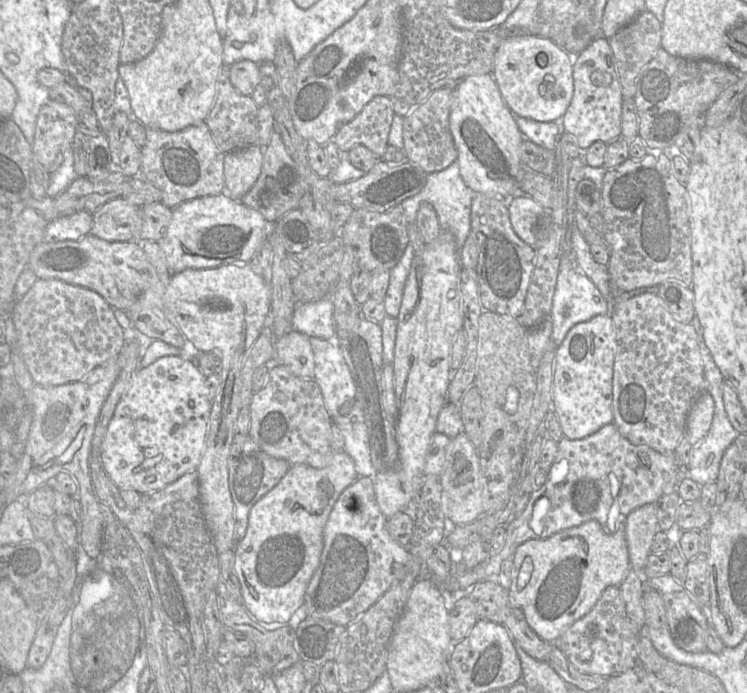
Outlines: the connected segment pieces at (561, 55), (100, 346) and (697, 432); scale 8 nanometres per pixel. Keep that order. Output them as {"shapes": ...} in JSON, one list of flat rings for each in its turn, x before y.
{"shapes":[[[516,35,498,47,491,75,511,112,539,122,560,122,573,96,574,56,550,39]],[[37,279,28,292,17,299,12,320,18,335,18,346,33,380,44,387,76,382,96,367,115,358,128,333,116,320,113,308,96,291,58,279]],[[707,391,693,403,686,420,686,431,690,444,697,445,707,434,713,421,715,404]]]}

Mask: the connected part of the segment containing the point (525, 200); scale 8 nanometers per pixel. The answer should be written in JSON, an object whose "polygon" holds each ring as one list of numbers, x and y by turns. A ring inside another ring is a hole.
{"polygon":[[527,195,515,196,508,207,514,232,531,247,538,245,536,228,545,209]]}

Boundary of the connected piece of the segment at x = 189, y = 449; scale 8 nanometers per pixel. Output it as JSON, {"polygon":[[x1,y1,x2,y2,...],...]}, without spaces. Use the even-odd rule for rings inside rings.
{"polygon":[[180,355,164,356,138,370,118,402,101,445,103,469,120,489,156,492,182,475,197,471,205,451,212,400,199,367]]}

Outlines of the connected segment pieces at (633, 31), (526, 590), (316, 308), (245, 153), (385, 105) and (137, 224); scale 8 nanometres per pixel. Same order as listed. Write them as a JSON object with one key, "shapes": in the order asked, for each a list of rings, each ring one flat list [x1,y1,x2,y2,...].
{"shapes":[[[647,10,640,13,632,22,609,39,623,99,634,97,637,78,661,47,661,39,662,23]],[[590,520,545,539,530,539,516,548,512,559,510,604,522,610,530,628,548,643,557,642,569,626,586,615,607,587,620,586,631,568,625,522,611,534]],[[332,293,311,303,296,303,292,317,292,329,308,337,334,340]],[[258,145,226,153,224,156,226,193,231,198,240,201,258,179,262,163,263,149]],[[375,96,351,121,340,126,333,142,342,153,360,144,382,159,394,115,390,97]],[[124,198,112,199,93,214,93,225,90,234,109,242,137,241,142,226,142,207,129,204]]]}

